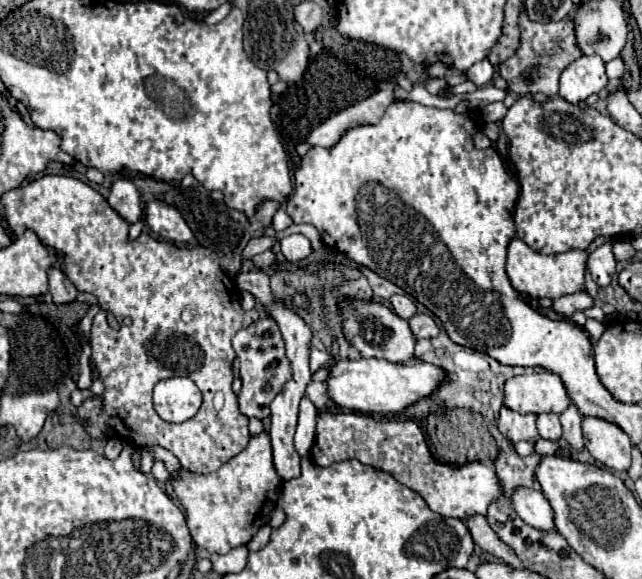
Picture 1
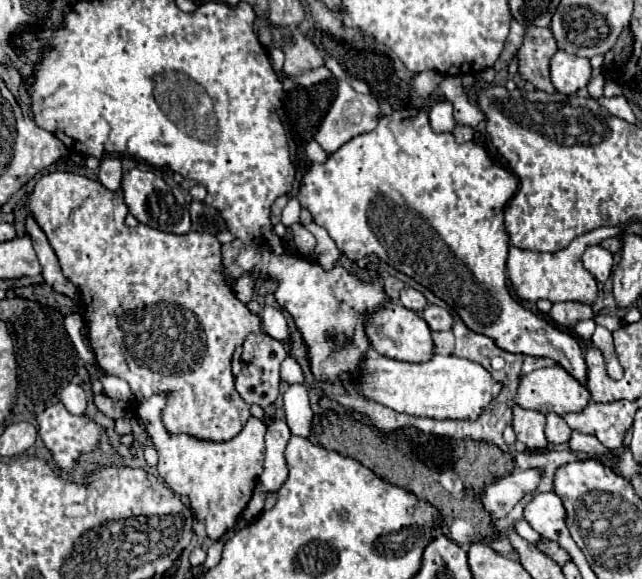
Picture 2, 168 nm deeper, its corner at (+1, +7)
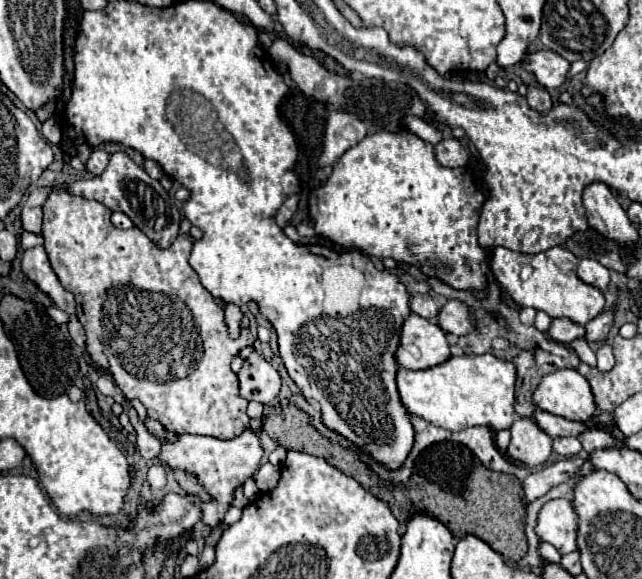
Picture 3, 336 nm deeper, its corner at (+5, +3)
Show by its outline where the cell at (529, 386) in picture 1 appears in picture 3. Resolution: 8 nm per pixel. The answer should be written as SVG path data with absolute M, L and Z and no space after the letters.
M559 369L545 375L533 391L531 401L539 411L571 421L587 421L597 413L591 387L575 369Z

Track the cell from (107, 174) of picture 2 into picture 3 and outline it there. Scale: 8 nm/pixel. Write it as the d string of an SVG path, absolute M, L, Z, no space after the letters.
M99 147L93 149L93 153L91 153L89 161L87 161L87 171L93 173L95 177L99 177L107 169L107 165L109 165L109 155Z

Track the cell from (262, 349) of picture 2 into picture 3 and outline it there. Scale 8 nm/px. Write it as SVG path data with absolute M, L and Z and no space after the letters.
M253 349L251 355L245 359L237 377L239 395L247 401L269 405L279 395L281 377L257 349Z

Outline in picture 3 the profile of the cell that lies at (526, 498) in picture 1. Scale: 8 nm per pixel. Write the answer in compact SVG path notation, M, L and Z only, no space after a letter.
M551 499L547 501L537 517L535 533L541 541L551 543L561 555L577 549L575 533L577 533L577 515L567 499Z

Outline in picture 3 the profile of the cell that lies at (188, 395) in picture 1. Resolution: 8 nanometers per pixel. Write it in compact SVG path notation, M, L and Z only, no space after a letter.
M245 429L239 437L229 441L221 441L215 437L193 437L193 435L179 435L177 441L165 441L165 439L159 441L161 441L161 451L157 455L157 461L171 471L181 469L193 475L197 483L203 485L203 489L211 495L211 501L201 503L201 513L203 513L201 521L211 529L223 521L227 509L231 507L235 489L241 487L257 471L263 457L261 441L257 433L251 429Z

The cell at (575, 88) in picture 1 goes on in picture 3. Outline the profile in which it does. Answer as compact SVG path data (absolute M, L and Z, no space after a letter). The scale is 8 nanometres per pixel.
M547 49L531 53L529 61L525 63L525 69L545 89L559 89L567 81L569 67L571 67L569 61L565 61L561 55L555 55L555 51Z

